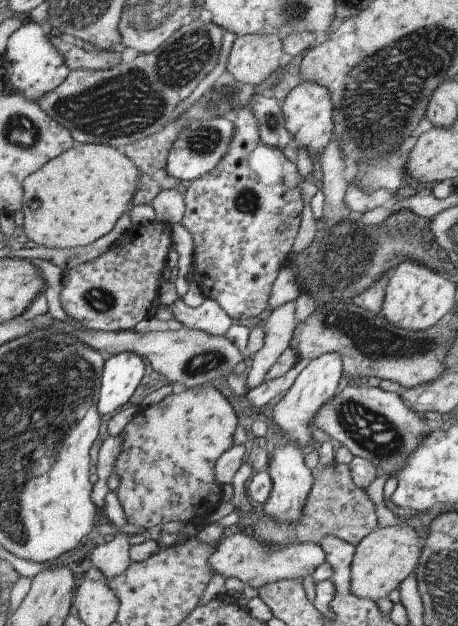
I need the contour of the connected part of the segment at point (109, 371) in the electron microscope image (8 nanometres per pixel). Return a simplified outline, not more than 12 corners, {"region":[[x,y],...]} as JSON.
{"region":[[131,352],[104,363],[97,403],[111,415],[141,384],[147,362]]}

